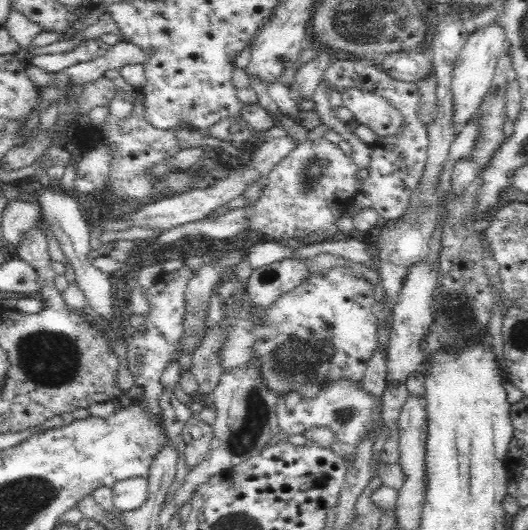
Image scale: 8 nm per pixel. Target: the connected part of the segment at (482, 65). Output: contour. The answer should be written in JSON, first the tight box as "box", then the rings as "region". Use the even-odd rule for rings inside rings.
{"box":[451,23,507,127],"region":[[[489,23],[479,27],[470,34],[467,43],[463,45],[461,53],[455,61],[452,71],[451,91],[453,92],[454,127],[469,123],[477,117],[478,107],[483,96],[491,87],[498,60],[507,52],[505,31],[497,23]]]}

